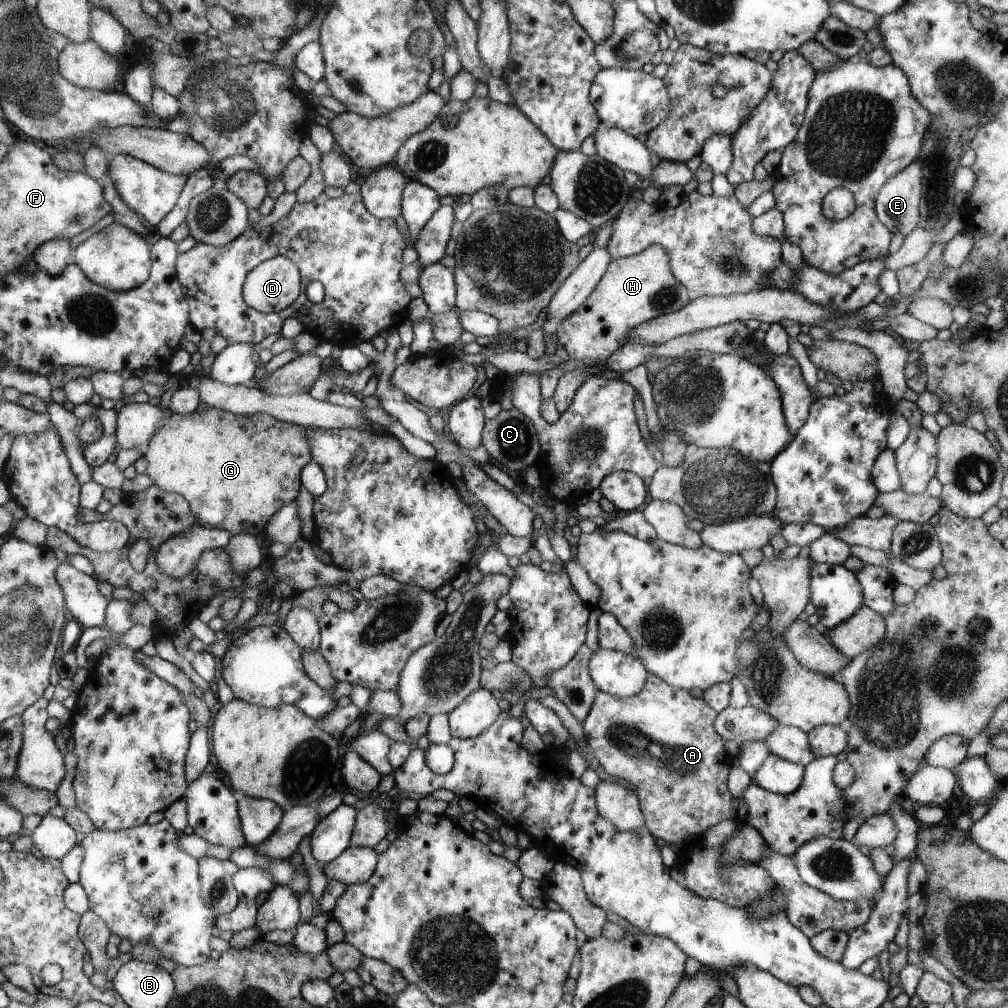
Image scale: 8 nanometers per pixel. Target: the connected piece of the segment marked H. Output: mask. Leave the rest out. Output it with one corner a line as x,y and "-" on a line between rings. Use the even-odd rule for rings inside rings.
659,244
650,245
641,253
621,259
612,259
608,263
604,276
597,282
590,296
560,323
556,336
572,360
592,358
592,360
606,362
615,350
629,342
629,334
636,326
660,315
683,309
691,300
689,290
676,278
672,270
668,250

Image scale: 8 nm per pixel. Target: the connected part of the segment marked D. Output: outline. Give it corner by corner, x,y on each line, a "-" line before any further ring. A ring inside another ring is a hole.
280,255
252,270
243,286
243,298
257,311
277,313
294,304
304,292
302,282
296,263

